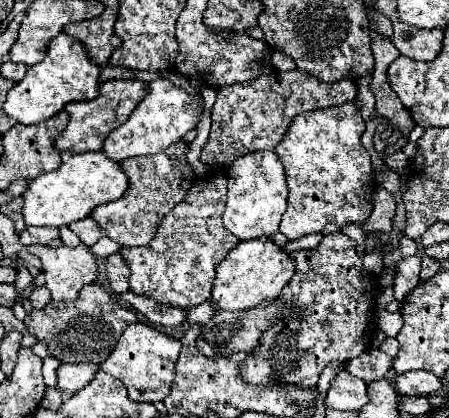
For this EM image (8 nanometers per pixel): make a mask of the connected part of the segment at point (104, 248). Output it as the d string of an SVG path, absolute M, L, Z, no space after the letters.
M99 238L99 242L97 242L95 246L91 246L91 254L101 260L101 258L105 258L105 256L109 256L109 254L115 254L119 248L121 248L121 246L115 244L115 242L111 242L109 238Z

